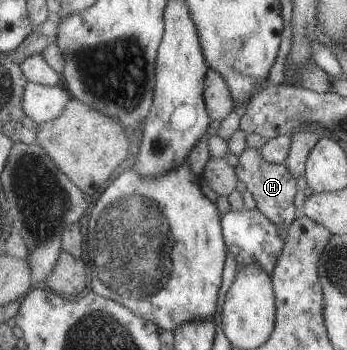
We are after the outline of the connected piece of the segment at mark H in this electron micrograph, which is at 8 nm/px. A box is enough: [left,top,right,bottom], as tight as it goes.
[234,145,296,228]

